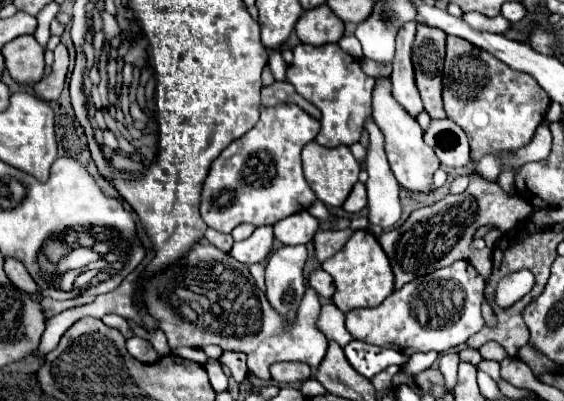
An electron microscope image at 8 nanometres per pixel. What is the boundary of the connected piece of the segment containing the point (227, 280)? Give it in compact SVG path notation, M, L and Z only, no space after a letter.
M194 244L182 258L168 264L162 272L152 274L148 280L144 278L146 264L148 258L132 274L128 274L120 288L116 288L114 292L100 294L92 304L70 308L48 318L36 356L44 356L54 350L62 334L84 316L102 318L104 314L118 314L126 320L136 322L138 326L144 326L140 316L142 304L144 310L154 318L156 328L166 334L172 348L204 348L208 344L218 344L222 350L244 352L248 358L248 370L264 382L270 380L270 366L274 362L296 360L306 362L312 368L322 362L328 340L316 328L322 304L314 288L306 288L296 318L292 320L288 330L286 320L282 320L282 316L274 312L270 302L266 300L266 294L254 284L248 266L234 260L230 254L220 252L212 244Z

